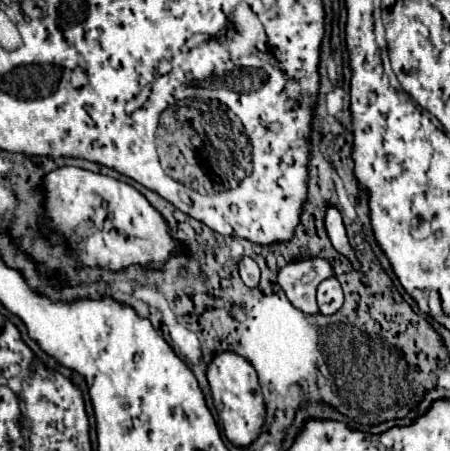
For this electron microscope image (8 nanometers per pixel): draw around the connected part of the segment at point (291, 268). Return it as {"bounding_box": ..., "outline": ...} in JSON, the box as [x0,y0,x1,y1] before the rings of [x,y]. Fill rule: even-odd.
{"bounding_box":[278,257,334,315],"outline":[[[322,257],[292,261],[278,271],[278,283],[288,301],[308,315],[316,315],[316,287],[328,277],[334,277],[334,269]]]}

